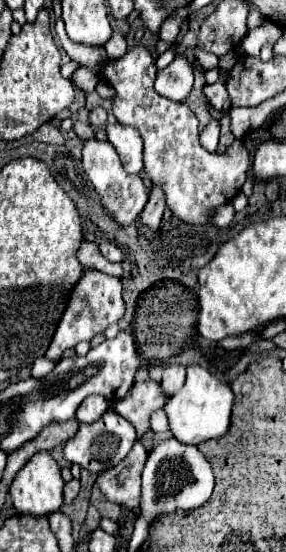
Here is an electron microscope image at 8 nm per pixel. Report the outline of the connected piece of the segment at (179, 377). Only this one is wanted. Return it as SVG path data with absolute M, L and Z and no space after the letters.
M169 365L163 371L161 389L165 391L165 395L177 393L183 387L183 381L185 381L185 367L183 365Z

